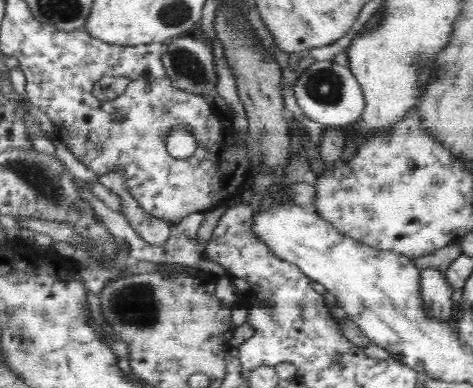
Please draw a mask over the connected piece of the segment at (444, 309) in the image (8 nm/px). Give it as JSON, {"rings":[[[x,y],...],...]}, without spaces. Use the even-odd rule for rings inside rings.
{"rings":[[[425,269],[421,273],[421,301],[431,317],[446,320],[453,311],[453,288],[449,286],[445,271]]]}

